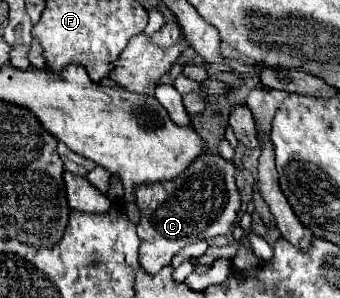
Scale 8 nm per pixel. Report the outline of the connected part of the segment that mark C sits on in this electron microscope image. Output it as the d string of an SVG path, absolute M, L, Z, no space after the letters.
M207 152L199 162L179 174L179 178L163 184L139 186L139 190L135 190L137 206L141 210L141 222L137 224L141 240L139 264L147 274L157 274L183 246L233 230L241 204L233 172L235 168L231 162Z

